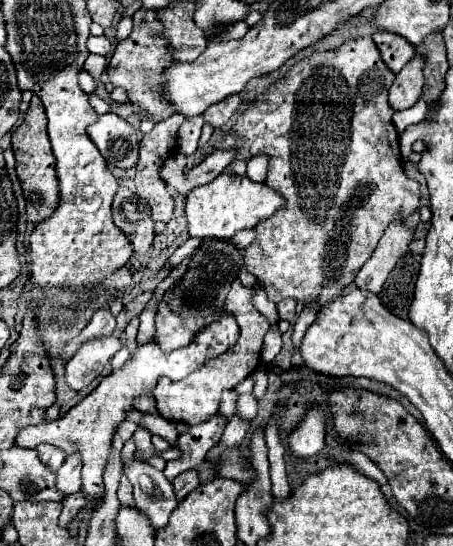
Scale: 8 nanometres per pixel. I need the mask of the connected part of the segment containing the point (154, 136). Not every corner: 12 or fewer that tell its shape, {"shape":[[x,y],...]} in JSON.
{"shape":[[183,116],[157,122],[141,140],[135,192],[153,220],[169,222],[175,202],[159,172],[175,154]]}

